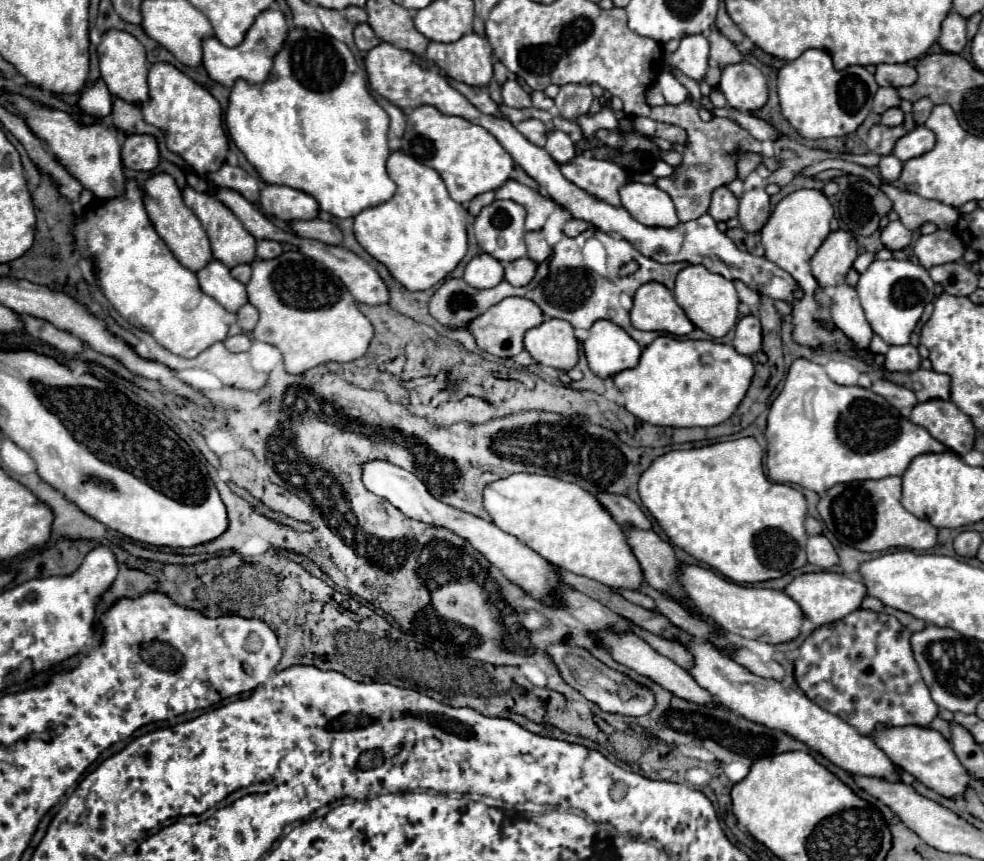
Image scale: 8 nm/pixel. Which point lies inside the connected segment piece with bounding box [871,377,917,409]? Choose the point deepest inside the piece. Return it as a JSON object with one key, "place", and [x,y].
{"place":[898,396]}

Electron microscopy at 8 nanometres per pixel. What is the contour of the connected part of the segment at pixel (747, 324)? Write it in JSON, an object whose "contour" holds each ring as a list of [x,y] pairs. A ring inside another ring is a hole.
{"contour":[[[745,315],[739,319],[735,327],[733,347],[741,355],[753,355],[761,349],[761,323],[755,315]]]}

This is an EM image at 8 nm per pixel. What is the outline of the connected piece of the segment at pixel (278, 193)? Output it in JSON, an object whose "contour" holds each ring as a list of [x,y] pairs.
{"contour":[[[265,185],[261,189],[261,207],[267,215],[287,223],[309,221],[319,213],[319,205],[311,195],[285,185]]]}

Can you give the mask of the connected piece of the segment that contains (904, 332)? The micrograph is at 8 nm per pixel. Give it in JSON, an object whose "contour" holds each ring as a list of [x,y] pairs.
{"contour":[[[875,259],[867,267],[867,271],[861,273],[861,279],[857,283],[857,293],[871,329],[887,345],[905,345],[909,343],[909,335],[913,333],[917,321],[921,319],[925,305],[935,299],[933,287],[935,283],[931,281],[927,269],[921,265],[899,259],[887,259],[887,261]]]}

